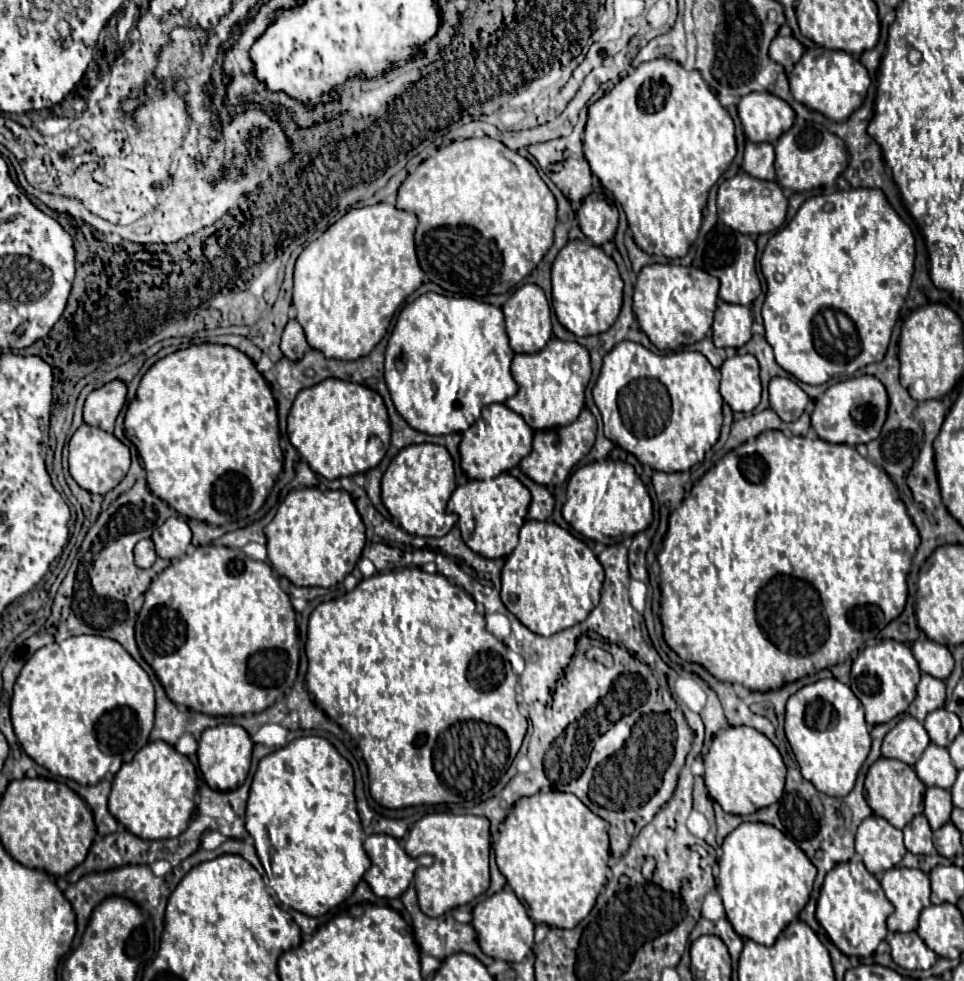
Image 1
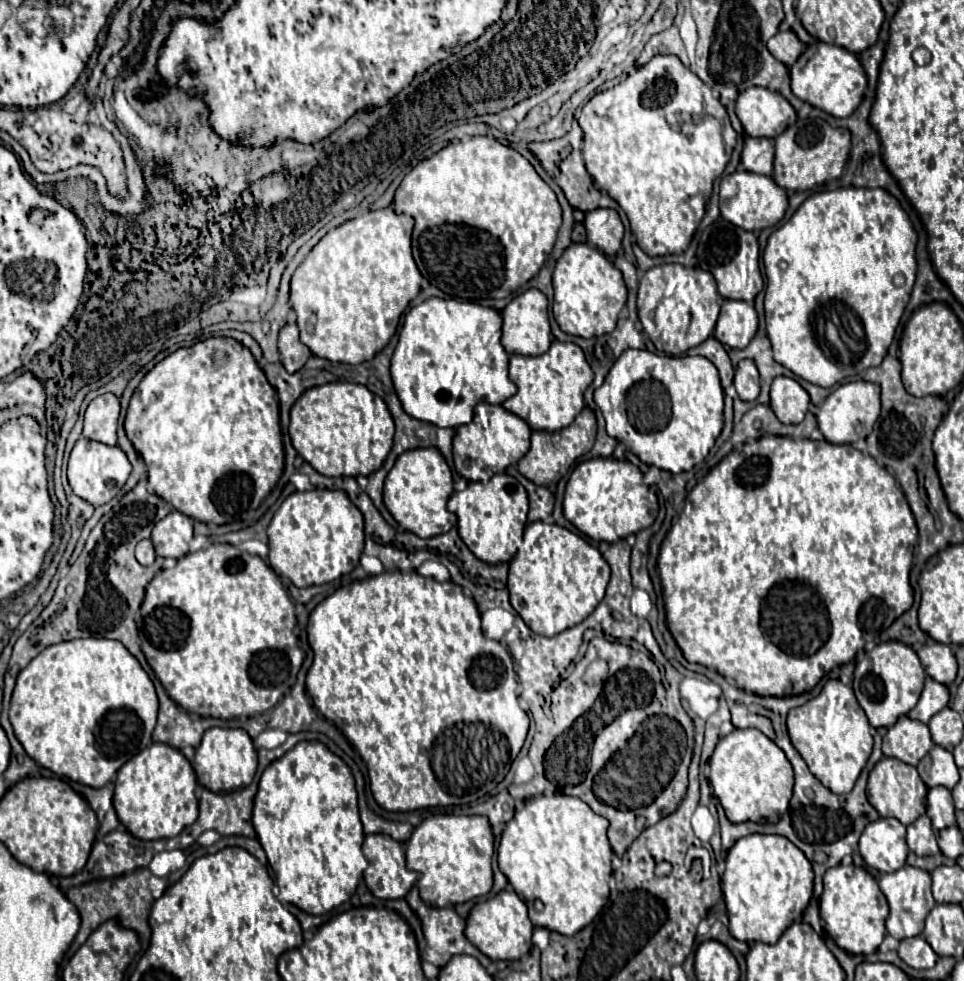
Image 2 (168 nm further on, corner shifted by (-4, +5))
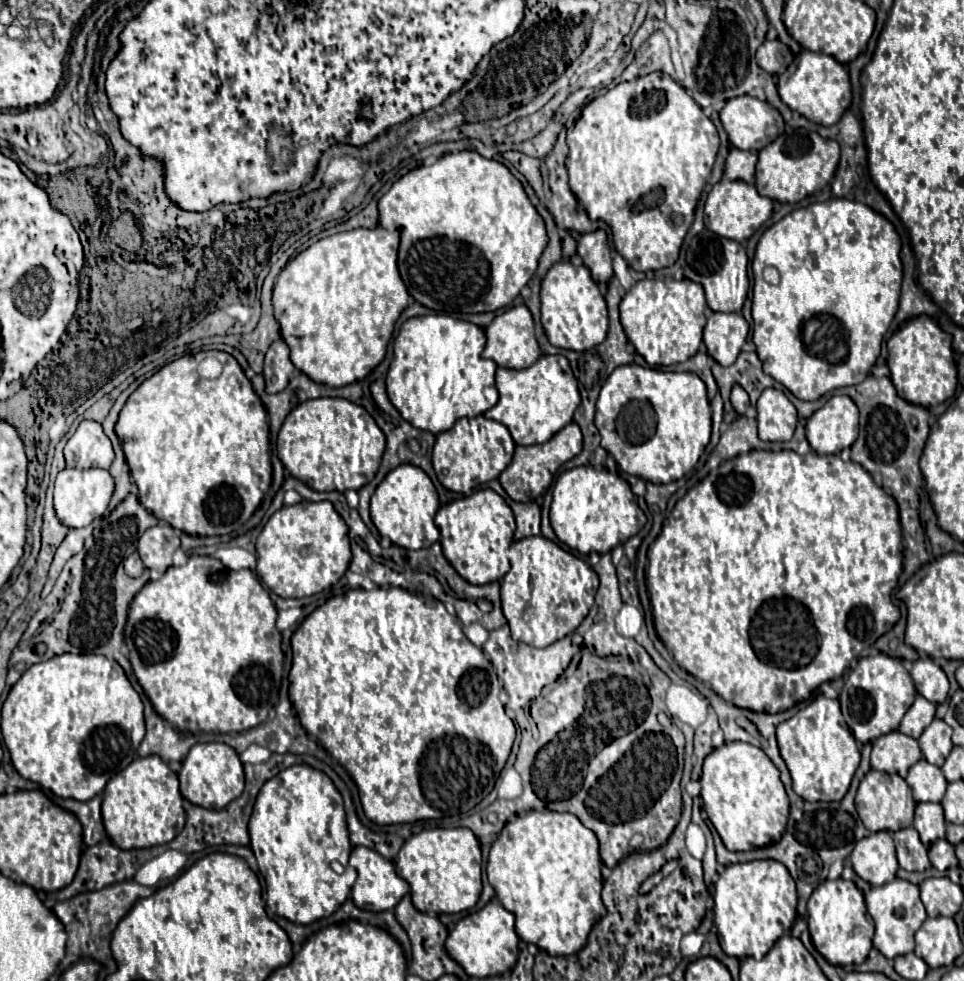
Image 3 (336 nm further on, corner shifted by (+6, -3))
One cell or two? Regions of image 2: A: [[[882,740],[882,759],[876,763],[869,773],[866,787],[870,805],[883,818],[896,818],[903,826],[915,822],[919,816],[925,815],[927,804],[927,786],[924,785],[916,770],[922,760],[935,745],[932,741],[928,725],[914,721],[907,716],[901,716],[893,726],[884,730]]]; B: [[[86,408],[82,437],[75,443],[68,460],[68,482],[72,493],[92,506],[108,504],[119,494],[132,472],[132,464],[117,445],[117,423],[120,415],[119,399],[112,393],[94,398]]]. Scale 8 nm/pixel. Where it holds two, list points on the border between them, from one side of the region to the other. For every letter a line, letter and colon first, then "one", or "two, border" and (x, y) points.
A: two, border (884, 756), (896, 757), (915, 766)
B: two, border (82, 437), (87, 440), (99, 441), (106, 445), (117, 445)

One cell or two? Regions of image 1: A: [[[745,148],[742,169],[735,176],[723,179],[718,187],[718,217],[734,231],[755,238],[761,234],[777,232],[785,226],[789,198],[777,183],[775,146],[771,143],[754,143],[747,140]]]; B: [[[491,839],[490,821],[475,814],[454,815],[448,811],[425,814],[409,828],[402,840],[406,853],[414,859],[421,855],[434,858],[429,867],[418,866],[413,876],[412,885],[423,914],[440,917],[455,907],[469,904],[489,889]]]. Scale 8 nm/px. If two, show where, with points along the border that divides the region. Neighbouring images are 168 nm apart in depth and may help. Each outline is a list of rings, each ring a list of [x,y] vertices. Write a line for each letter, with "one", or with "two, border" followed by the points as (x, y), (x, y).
A: two, border (742, 170), (757, 178), (776, 181)
B: one

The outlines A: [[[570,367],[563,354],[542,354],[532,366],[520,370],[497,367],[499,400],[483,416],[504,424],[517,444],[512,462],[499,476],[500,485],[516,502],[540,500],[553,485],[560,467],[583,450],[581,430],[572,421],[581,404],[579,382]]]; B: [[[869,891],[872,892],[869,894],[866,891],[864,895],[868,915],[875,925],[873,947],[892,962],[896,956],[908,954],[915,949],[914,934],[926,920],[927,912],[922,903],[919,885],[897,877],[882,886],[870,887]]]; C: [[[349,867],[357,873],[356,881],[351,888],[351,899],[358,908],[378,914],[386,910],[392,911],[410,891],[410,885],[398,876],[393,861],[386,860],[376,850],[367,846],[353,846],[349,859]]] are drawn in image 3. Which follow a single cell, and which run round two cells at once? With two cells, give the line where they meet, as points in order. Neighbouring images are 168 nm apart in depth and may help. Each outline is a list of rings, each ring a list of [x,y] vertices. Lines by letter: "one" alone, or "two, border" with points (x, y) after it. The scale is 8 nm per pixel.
A: two, border (572, 421), (564, 425), (542, 443), (517, 445)
B: one
C: one

